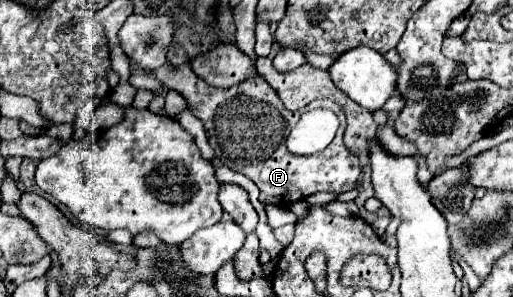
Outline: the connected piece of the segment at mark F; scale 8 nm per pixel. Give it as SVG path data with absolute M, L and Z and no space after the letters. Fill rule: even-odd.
M188 63L180 65L176 71L172 71L168 65L162 65L162 69L158 69L154 75L170 89L176 89L188 101L188 109L204 123L214 155L232 171L238 171L252 179L260 189L260 201L264 205L286 207L288 203L302 201L318 191L344 193L356 189L362 171L358 157L354 157L342 143L346 117L334 101L316 99L300 110L288 111L282 101L278 101L274 89L270 89L270 85L266 85L260 75L254 75L252 79L246 79L228 89L220 89L210 87L202 79L198 79ZM316 107L332 109L340 119L334 141L322 153L310 157L290 157L290 151L286 149L286 133L290 133L298 117Z

